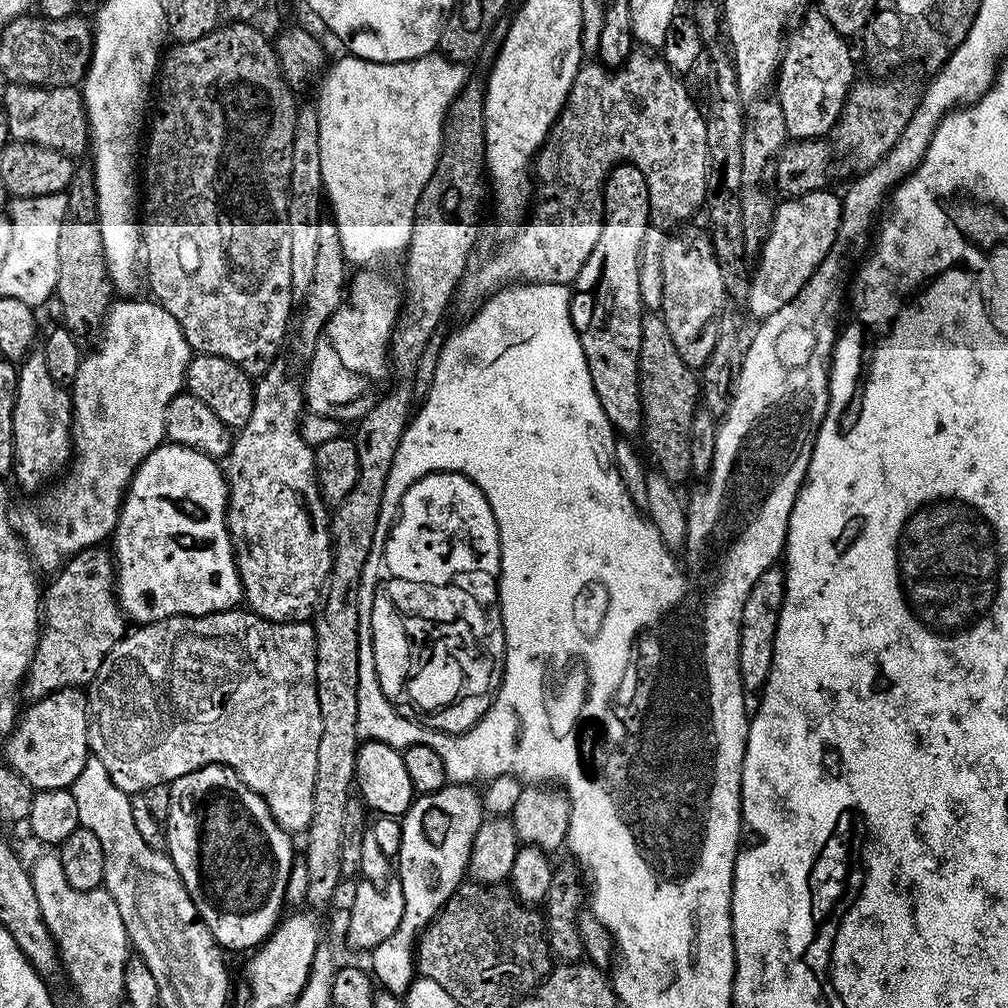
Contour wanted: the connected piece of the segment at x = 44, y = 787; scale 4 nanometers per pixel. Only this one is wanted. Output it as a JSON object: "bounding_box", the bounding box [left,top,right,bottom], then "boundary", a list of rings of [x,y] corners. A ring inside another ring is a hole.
{"bounding_box":[4,688,90,792],"boundary":[[[79,688],[51,692],[19,717],[16,731],[7,737],[8,745],[4,748],[7,767],[22,774],[37,792],[71,789],[86,768],[90,757],[88,697],[89,693]]]}

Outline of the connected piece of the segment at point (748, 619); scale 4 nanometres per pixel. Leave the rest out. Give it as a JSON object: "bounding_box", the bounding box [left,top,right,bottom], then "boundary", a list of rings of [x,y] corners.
{"bounding_box":[740,567,786,693],"boundary":[[[783,567],[770,568],[758,578],[754,590],[750,590],[750,598],[746,598],[746,606],[740,619],[740,673],[745,693],[763,693],[770,678],[770,670],[774,666],[774,650],[776,635],[780,625],[780,615],[784,609],[784,586],[786,572]]]}

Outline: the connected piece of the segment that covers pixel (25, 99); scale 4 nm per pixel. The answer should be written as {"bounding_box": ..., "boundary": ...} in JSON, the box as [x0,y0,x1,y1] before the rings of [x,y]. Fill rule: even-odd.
{"bounding_box":[4,84,89,158],"boundary":[[[12,84],[4,92],[4,116],[13,141],[36,144],[71,158],[89,151],[88,113],[84,110],[83,95],[75,87],[34,88]]]}

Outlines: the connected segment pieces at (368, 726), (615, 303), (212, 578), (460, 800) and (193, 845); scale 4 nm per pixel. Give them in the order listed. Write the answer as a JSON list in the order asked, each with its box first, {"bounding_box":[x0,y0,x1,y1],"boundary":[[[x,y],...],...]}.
[{"bounding_box":[358,556,416,750],"boundary":[[[370,556],[372,564],[366,562],[368,576],[362,574],[362,586],[358,598],[360,621],[358,622],[358,638],[360,639],[360,669],[358,670],[358,734],[361,741],[373,744],[385,744],[397,750],[413,748],[416,743],[416,724],[407,720],[398,709],[391,704],[378,682],[378,670],[374,662],[374,630],[372,629],[372,611],[376,591],[382,583],[382,572],[376,568],[376,556]]]},{"bounding_box":[572,163,652,438],"boundary":[[[623,163],[613,168],[608,173],[608,182],[604,186],[602,238],[598,238],[598,246],[594,246],[594,254],[590,254],[590,262],[582,266],[582,274],[578,274],[572,288],[572,321],[580,336],[586,362],[590,366],[590,378],[594,378],[594,390],[598,394],[598,402],[602,402],[605,421],[611,427],[613,424],[624,438],[639,437],[644,430],[644,407],[640,401],[640,350],[646,309],[642,302],[642,290],[638,286],[638,278],[640,261],[649,243],[648,224],[650,228],[652,223],[650,186],[646,182],[646,174],[642,174],[642,170],[638,170],[633,164]]]},{"bounding_box":[114,443,244,625],"boundary":[[[165,443],[136,472],[132,486],[124,497],[124,506],[120,510],[120,521],[114,533],[114,559],[116,561],[116,587],[120,607],[124,609],[129,621],[137,620],[137,625],[157,624],[175,616],[213,616],[215,612],[230,612],[241,607],[244,600],[244,586],[240,583],[240,571],[236,569],[236,552],[232,548],[232,536],[228,532],[228,478],[225,469],[212,457],[198,450],[183,448],[181,444]]]},{"bounding_box":[371,786,486,998],"boundary":[[[445,786],[440,792],[424,794],[413,803],[408,815],[403,817],[402,844],[398,863],[400,876],[398,883],[402,886],[402,894],[406,898],[406,906],[402,914],[402,922],[394,934],[394,938],[386,938],[382,946],[371,953],[371,971],[378,981],[379,987],[385,992],[391,992],[399,998],[407,997],[412,989],[412,981],[418,976],[418,941],[430,927],[433,920],[440,915],[452,897],[460,891],[468,874],[468,863],[474,846],[474,838],[486,819],[484,801],[481,793],[472,786]]]},{"bounding_box":[166,764,296,952],"boundary":[[[211,764],[208,768],[199,768],[196,772],[191,772],[175,780],[170,786],[170,792],[172,792],[172,809],[168,812],[168,826],[166,822],[166,852],[171,856],[200,918],[206,922],[206,926],[226,952],[244,952],[246,950],[252,952],[259,949],[280,926],[285,915],[284,908],[286,909],[288,904],[288,884],[294,878],[292,863],[296,860],[296,852],[292,849],[293,837],[278,826],[278,822],[270,814],[263,798],[254,794],[254,790],[247,788],[233,768],[219,764]]]}]

